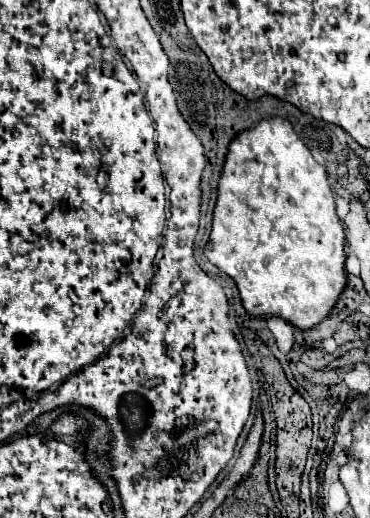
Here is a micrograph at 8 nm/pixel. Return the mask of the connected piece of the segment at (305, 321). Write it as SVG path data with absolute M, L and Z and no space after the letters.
M268 118L256 124L256 128L240 132L230 142L226 154L212 232L204 254L220 272L236 282L244 310L254 318L278 316L302 332L312 330L330 316L346 288L344 246L344 228L336 214L334 192L326 168L312 158L292 124L282 118Z

